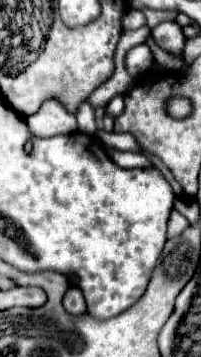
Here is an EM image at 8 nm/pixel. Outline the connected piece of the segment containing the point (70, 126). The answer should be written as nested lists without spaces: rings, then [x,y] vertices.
[[[56,100],[44,102],[36,114],[26,118],[26,124],[28,124],[28,130],[32,132],[34,138],[50,138],[56,134],[78,132],[76,118],[66,114],[64,106],[60,106],[60,102],[56,102]]]

